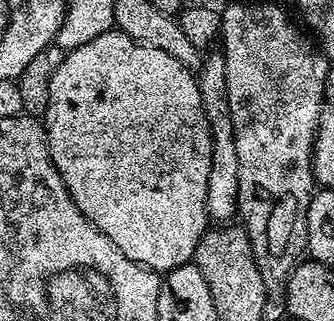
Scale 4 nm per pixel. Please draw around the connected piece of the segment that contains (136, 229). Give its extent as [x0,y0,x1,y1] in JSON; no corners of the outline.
[43,32,211,274]

